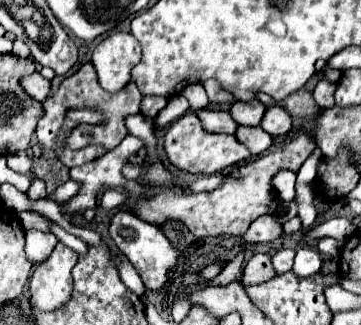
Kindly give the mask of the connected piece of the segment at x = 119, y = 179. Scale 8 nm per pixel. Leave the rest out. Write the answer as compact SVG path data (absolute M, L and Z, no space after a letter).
M128 135L116 149L110 149L102 159L94 163L86 163L80 167L70 169L70 177L82 183L82 189L78 195L74 195L68 203L64 203L64 209L74 213L80 209L89 209L96 206L96 195L100 189L110 187L124 187L130 195L142 197L146 195L146 189L134 181L126 181L120 173L124 161L128 155L138 151L142 147L142 139Z

